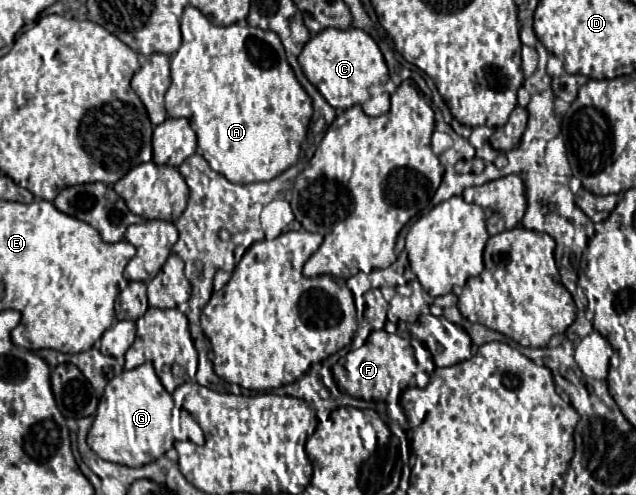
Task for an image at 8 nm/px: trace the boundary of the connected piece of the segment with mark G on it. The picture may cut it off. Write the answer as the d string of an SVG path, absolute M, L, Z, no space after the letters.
M150 361L130 371L122 371L108 381L88 431L88 445L98 457L126 467L142 467L164 455L177 441L204 445L206 440L192 415L174 406L172 395L160 383Z

